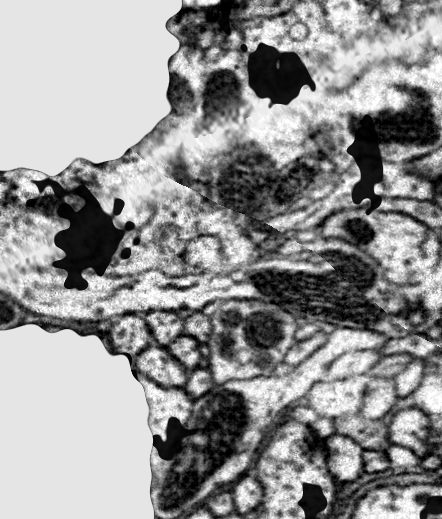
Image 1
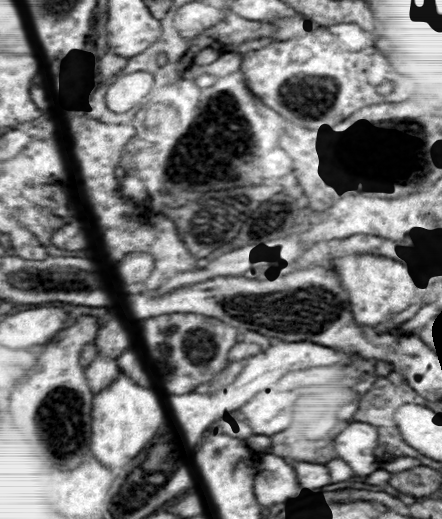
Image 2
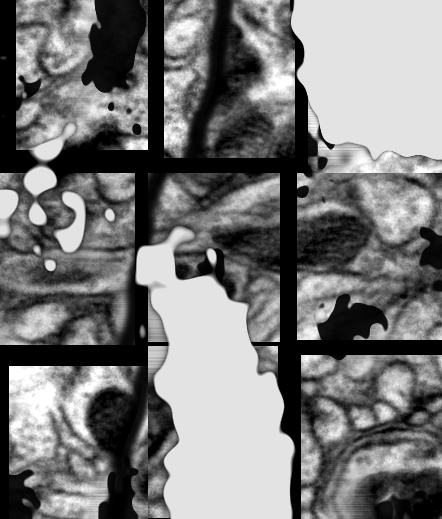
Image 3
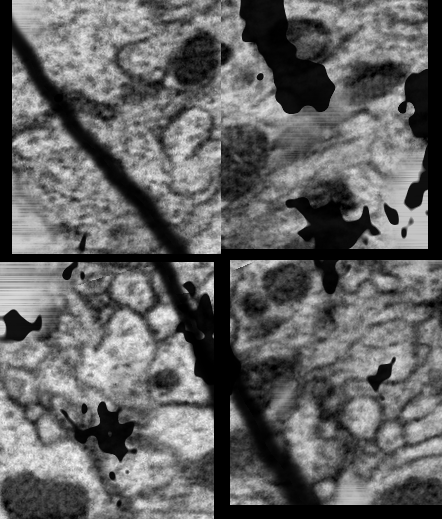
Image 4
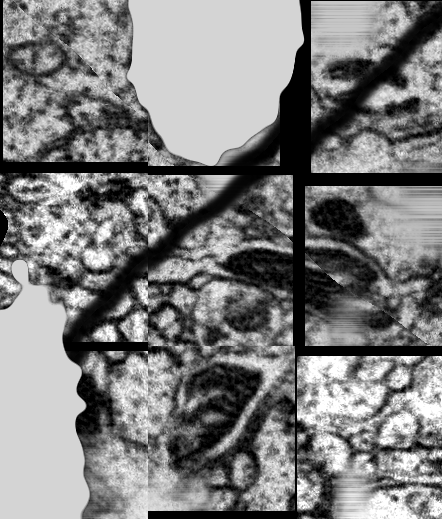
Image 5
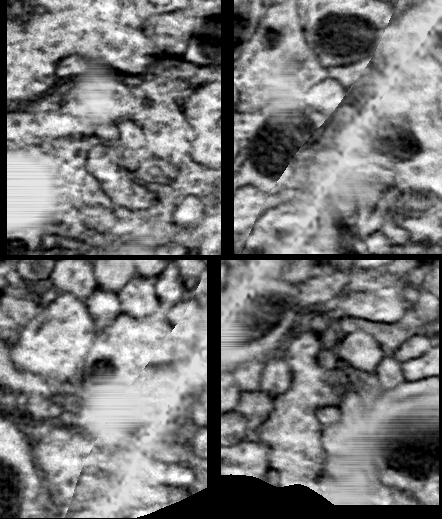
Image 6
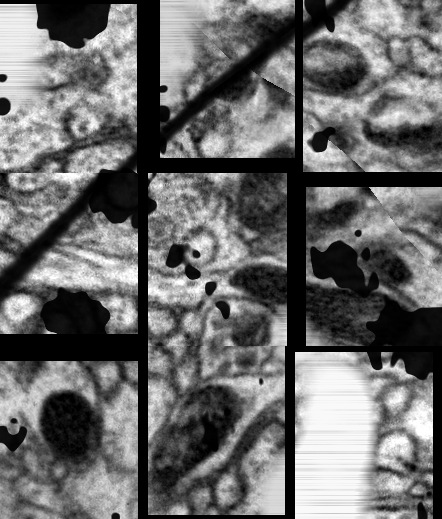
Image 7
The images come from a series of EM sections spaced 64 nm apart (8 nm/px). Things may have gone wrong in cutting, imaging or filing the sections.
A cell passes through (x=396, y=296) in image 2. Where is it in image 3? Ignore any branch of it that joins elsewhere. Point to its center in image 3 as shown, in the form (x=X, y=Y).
(x=399, y=209)

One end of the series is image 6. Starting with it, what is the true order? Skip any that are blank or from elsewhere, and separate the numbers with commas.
6, 4, 5, 7, 1, 3, 2

